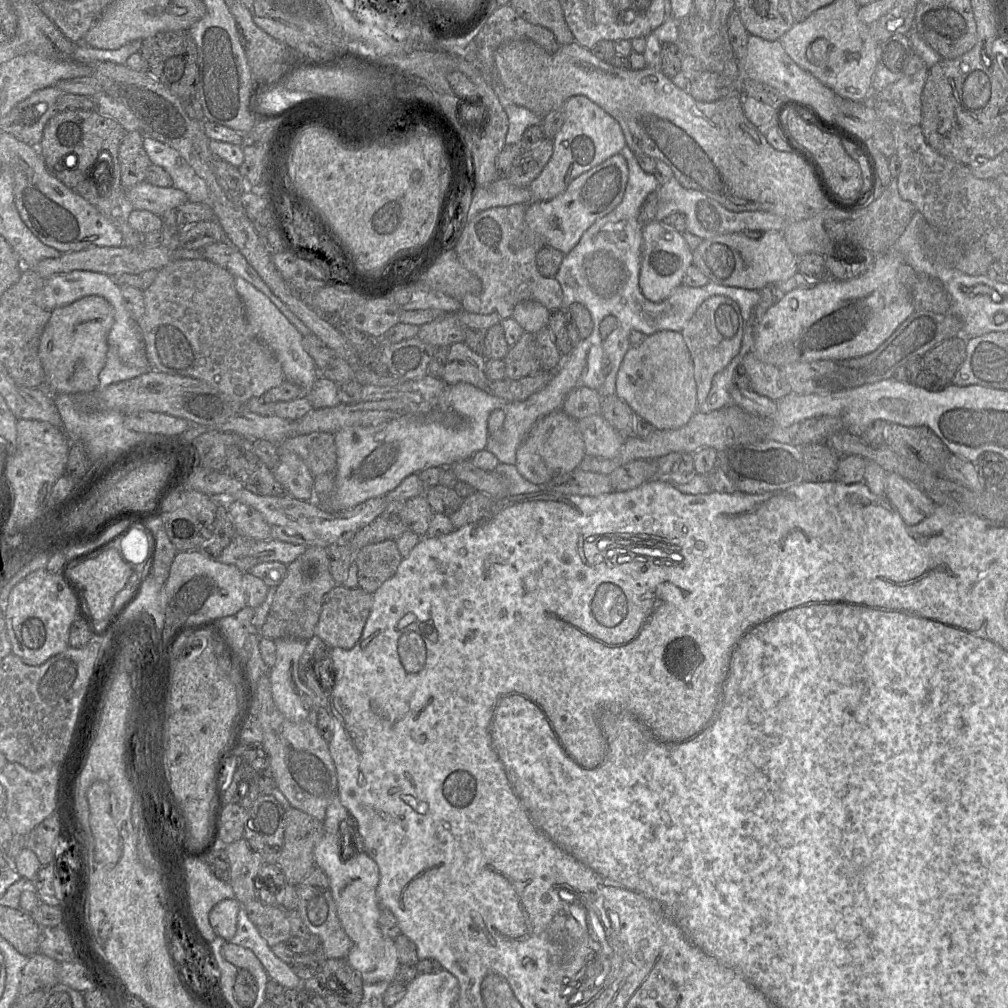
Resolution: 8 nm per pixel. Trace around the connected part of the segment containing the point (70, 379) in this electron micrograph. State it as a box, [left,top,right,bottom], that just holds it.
[39,295,114,394]

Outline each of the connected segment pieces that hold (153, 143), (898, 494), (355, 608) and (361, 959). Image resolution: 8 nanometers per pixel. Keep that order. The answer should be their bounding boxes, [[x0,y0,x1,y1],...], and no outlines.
[[143,137,209,205],[885,473,936,525],[315,585,373,650],[314,833,399,984]]

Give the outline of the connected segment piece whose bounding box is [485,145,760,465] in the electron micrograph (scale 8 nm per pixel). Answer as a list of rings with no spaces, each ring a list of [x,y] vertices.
[[[627,145],[620,154],[625,158],[629,171],[621,202],[583,233],[577,245],[564,255],[554,276],[563,292],[560,309],[568,309],[572,303],[583,304],[591,315],[592,332],[587,338],[581,339],[568,356],[563,356],[550,382],[543,389],[524,401],[509,403],[505,407],[506,416],[500,437],[489,436],[485,448],[502,464],[516,463],[517,449],[534,424],[544,416],[560,410],[572,390],[588,387],[597,390],[602,397],[615,394],[619,367],[631,347],[631,331],[636,330],[646,336],[663,330],[681,333],[699,306],[714,295],[727,296],[735,301],[745,322],[748,321],[751,310],[760,302],[758,290],[722,286],[713,282],[703,287],[680,285],[659,303],[645,298],[639,287],[643,228],[639,223],[639,210],[648,194],[658,191],[659,183],[653,174],[648,174],[641,168],[636,155]]]

